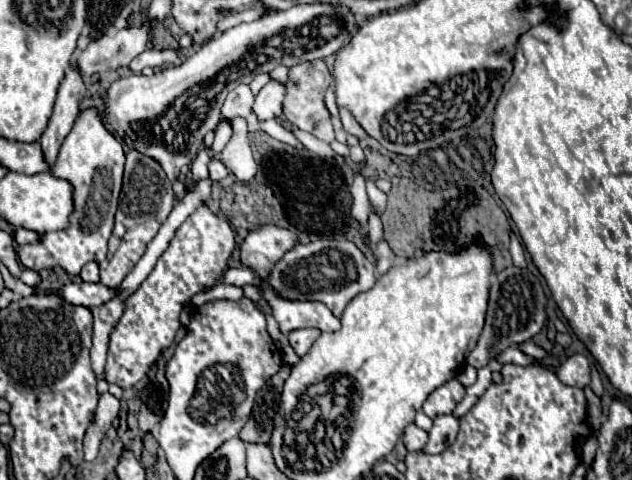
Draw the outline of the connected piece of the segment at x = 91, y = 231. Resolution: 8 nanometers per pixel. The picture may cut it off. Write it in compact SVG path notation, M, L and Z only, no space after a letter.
M97 108L83 110L71 132L61 144L59 156L53 164L53 176L65 178L75 186L75 210L71 214L71 226L67 230L49 232L39 244L19 246L19 260L31 270L61 266L67 274L77 276L81 266L95 260L101 262L107 256L107 240L113 230L113 216L119 202L123 184L125 152L121 142L105 128Z

